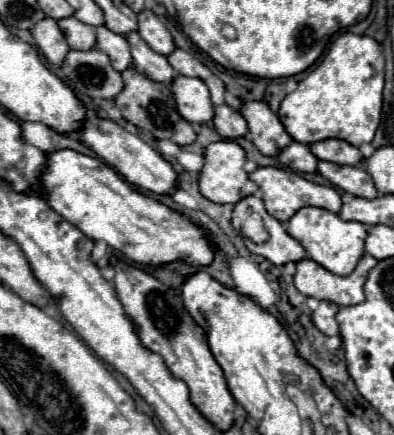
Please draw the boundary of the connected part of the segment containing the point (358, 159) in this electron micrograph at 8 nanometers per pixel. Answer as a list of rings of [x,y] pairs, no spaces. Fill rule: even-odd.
[[[325,139],[315,145],[311,145],[311,151],[321,159],[321,161],[331,161],[339,165],[359,165],[365,161],[361,151],[347,141],[341,139]]]

